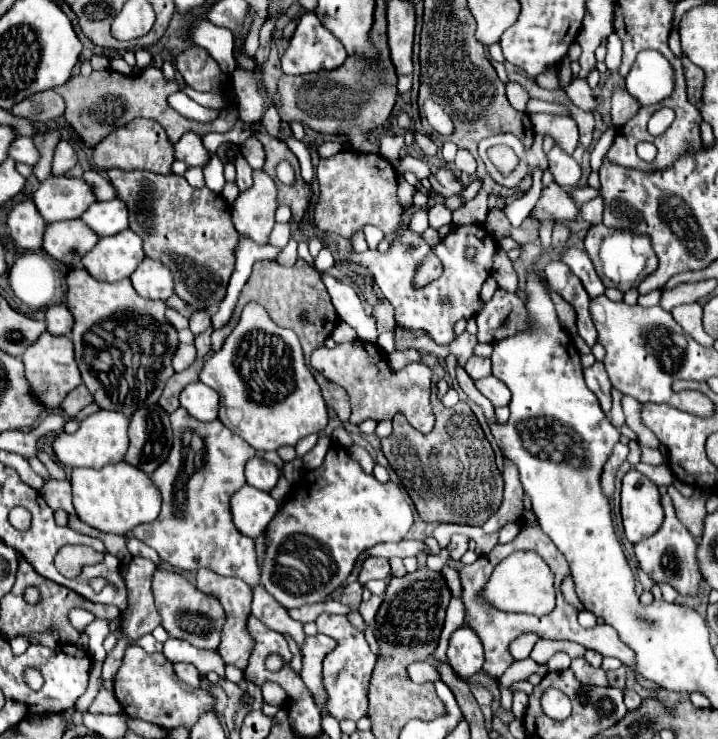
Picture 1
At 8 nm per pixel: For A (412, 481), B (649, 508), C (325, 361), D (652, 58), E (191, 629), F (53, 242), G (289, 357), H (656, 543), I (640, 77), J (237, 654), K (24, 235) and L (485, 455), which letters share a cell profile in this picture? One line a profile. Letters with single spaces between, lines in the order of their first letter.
A L
B
C
D I
E
F
G
H
J
K

